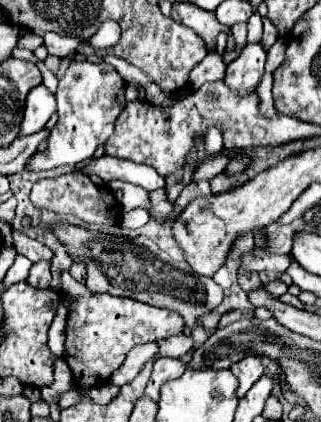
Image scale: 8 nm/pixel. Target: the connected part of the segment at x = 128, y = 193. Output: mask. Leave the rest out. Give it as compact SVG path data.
M112 181L109 182L109 186L115 190L123 190L123 200L121 200L121 212L129 212L133 208L145 208L145 210L151 210L151 198L149 198L149 192L137 184L129 184L129 182Z

